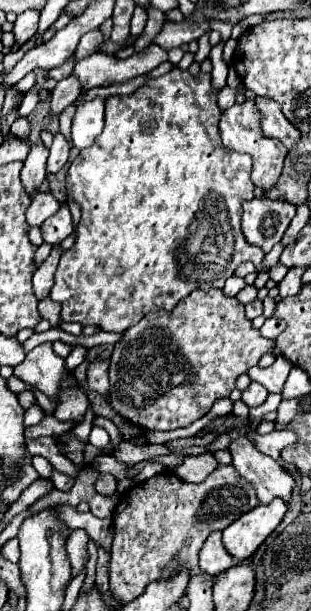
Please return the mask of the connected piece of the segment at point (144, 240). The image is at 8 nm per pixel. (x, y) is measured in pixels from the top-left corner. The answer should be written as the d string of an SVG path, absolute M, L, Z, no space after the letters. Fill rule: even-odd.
M172 70L164 74L162 78L152 78L144 86L140 86L130 96L110 96L106 98L106 126L102 134L98 134L96 142L90 148L84 148L70 164L68 176L66 176L66 192L68 198L74 200L80 210L82 218L78 224L78 236L76 244L68 250L68 254L62 254L58 270L56 270L56 282L50 290L50 298L54 302L60 302L62 306L62 320L64 322L80 322L82 326L98 324L102 330L108 332L124 332L130 326L134 326L142 316L154 310L172 310L180 298L190 294L192 290L212 290L222 288L224 282L234 274L234 268L246 260L254 262L260 268L260 262L264 258L264 252L258 246L246 244L242 230L240 230L240 206L244 200L254 198L254 184L250 180L252 172L252 158L248 154L236 154L224 148L220 142L220 130L218 120L222 110L216 104L218 90L212 86L212 78L200 74L200 78L194 78L188 70Z

